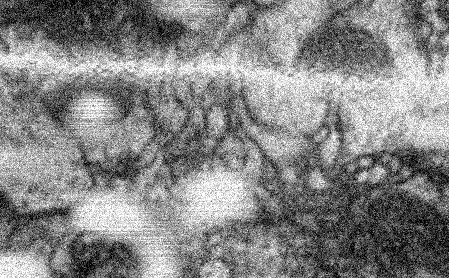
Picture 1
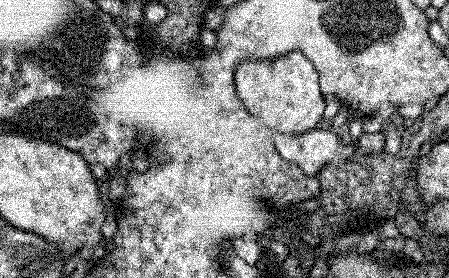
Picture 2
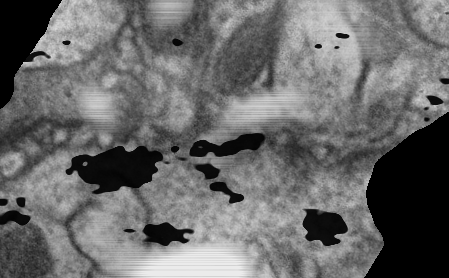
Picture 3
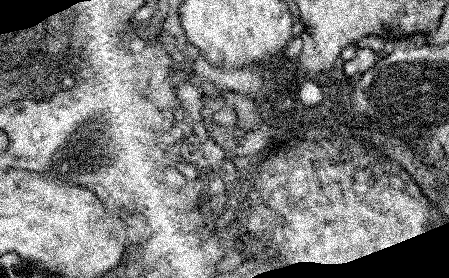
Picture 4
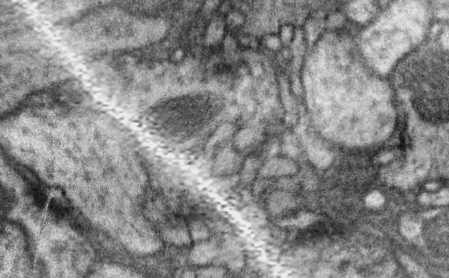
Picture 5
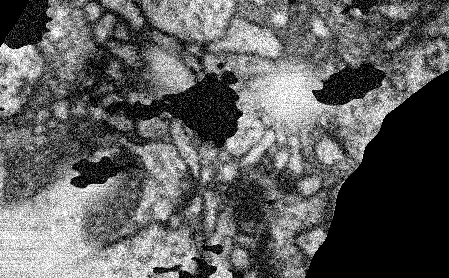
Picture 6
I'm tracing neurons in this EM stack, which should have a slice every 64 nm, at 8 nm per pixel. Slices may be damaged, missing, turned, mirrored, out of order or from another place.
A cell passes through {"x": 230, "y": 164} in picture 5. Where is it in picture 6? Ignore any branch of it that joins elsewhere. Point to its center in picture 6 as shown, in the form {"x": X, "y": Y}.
{"x": 151, "y": 125}

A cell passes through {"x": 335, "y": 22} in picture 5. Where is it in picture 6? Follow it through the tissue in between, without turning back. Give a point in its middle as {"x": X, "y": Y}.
{"x": 116, "y": 0}

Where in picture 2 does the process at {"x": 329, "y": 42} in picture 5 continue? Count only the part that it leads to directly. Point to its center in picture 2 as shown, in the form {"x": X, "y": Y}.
{"x": 284, "y": 94}

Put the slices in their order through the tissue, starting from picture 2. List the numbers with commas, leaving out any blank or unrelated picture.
2, 3, 6, 1, 4, 5

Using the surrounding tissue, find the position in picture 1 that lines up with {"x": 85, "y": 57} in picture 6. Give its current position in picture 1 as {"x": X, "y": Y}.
{"x": 171, "y": 20}

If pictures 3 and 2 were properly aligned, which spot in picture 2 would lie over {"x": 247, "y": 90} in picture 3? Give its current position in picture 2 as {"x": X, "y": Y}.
{"x": 94, "y": 137}

